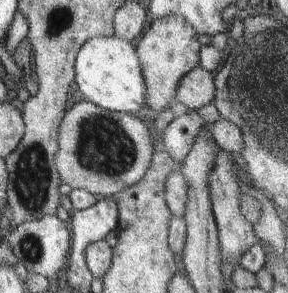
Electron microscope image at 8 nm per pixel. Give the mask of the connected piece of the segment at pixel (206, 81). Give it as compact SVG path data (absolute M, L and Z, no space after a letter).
M198 66L185 74L178 84L177 100L192 110L211 104L214 100L215 84L211 72Z

